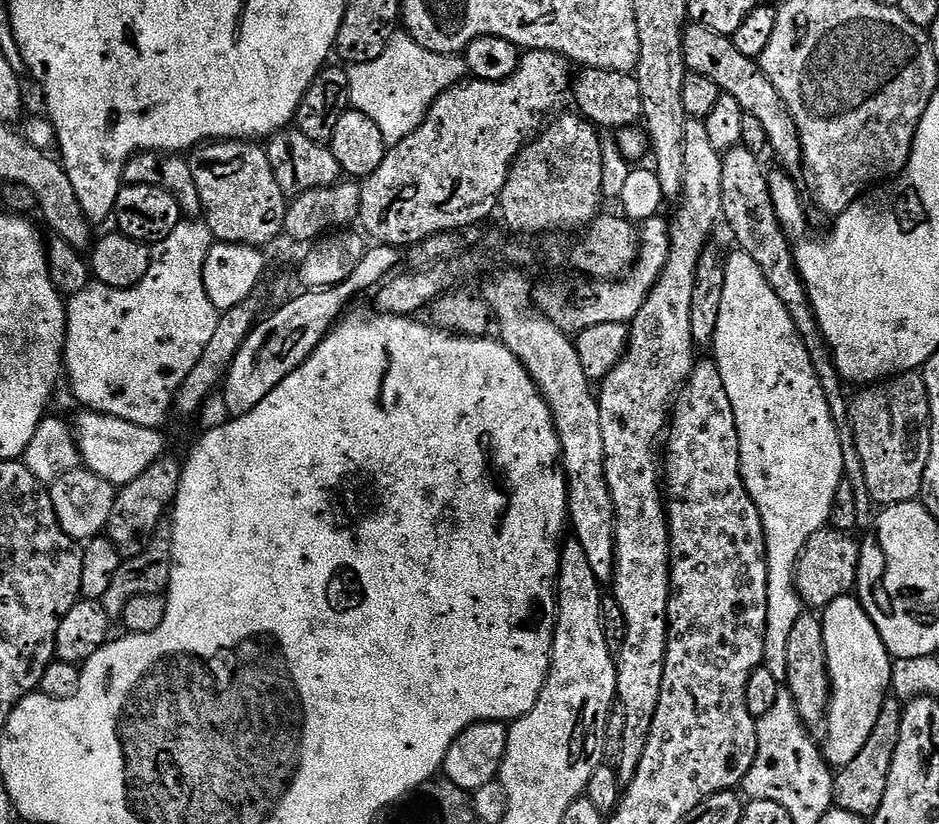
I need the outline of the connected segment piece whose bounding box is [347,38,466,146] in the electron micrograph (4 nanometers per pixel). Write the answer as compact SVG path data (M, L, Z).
M411 38L403 39L390 41L381 56L347 69L351 107L378 125L388 146L405 140L428 115L432 102L441 99L451 84L466 76L466 64L459 55L431 52Z

